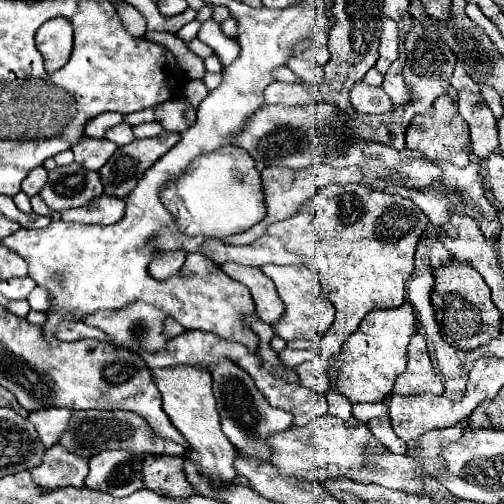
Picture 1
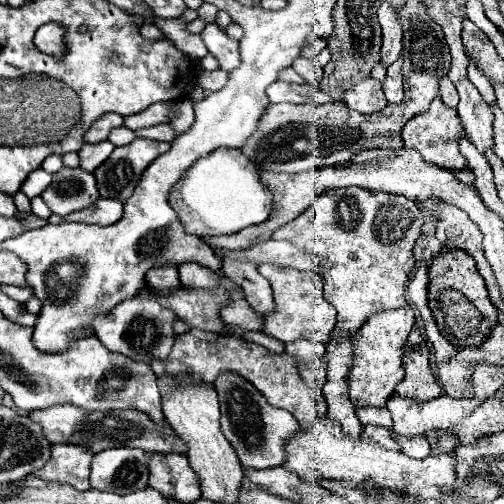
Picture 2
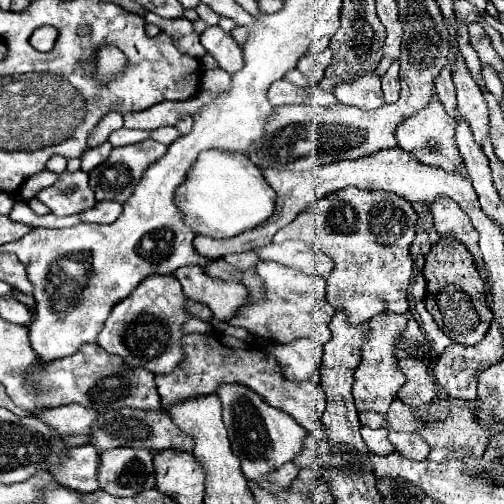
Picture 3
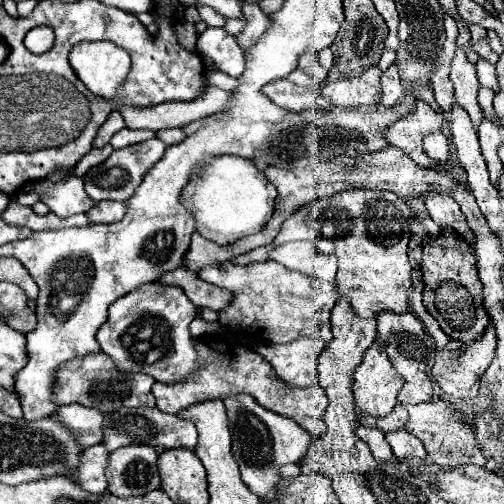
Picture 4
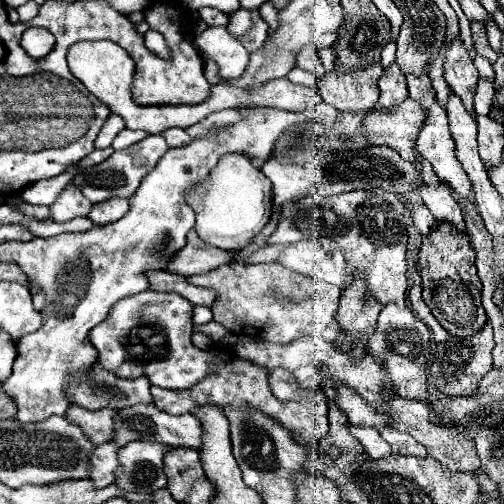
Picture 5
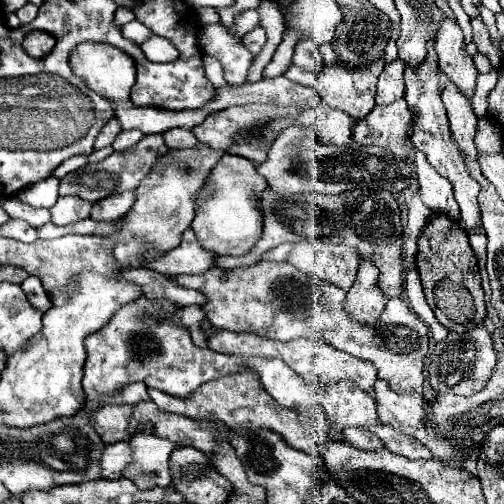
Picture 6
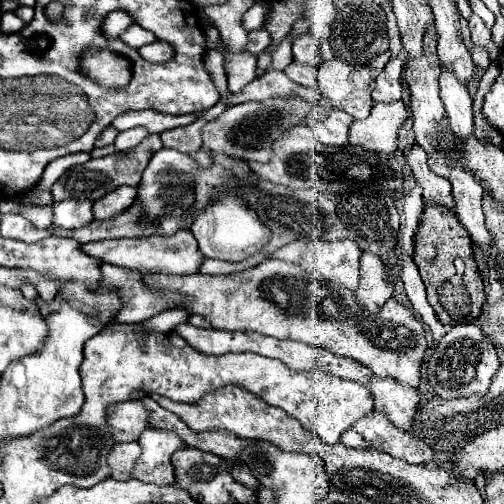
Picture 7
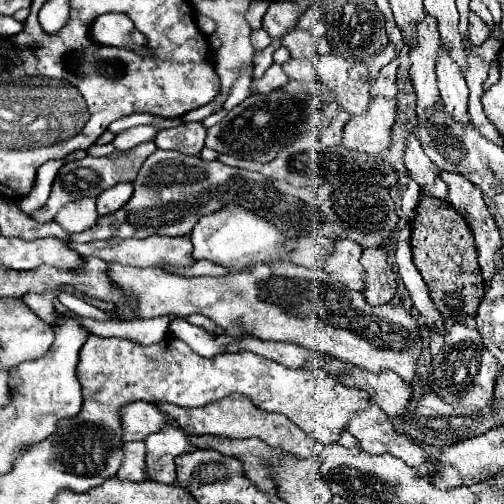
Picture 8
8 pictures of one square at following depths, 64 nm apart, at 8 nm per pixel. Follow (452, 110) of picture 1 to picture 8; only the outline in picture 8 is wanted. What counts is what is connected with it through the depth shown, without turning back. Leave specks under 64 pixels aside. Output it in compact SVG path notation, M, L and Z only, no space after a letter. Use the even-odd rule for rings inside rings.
M372 98L364 116L352 116L342 130L342 146L376 154L390 146L390 128L396 120L396 100Z

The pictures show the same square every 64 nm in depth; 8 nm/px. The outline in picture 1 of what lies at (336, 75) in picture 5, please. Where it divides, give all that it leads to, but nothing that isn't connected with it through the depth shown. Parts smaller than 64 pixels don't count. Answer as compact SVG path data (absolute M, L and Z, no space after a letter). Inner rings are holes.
M362 80L356 86L352 86L348 100L358 114L384 114L392 110L392 102L384 94L384 90L380 86L368 86Z

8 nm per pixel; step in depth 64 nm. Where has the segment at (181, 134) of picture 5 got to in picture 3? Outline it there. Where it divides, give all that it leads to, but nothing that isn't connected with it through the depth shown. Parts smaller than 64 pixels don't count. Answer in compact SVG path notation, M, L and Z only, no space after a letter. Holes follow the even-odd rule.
M156 128L156 130L152 130L150 132L150 138L152 140L158 140L158 142L162 142L162 144L166 144L166 146L170 146L174 140L178 140L180 138L180 132L176 130L176 128Z

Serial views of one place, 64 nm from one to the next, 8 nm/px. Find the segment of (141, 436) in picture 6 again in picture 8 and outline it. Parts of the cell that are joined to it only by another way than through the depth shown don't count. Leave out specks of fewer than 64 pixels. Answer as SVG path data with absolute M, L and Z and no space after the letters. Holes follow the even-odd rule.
M168 426L164 432L156 432L154 436L148 436L144 444L148 448L148 458L146 458L148 476L152 476L152 480L166 484L172 484L176 480L174 458L194 450L184 430L174 426Z

